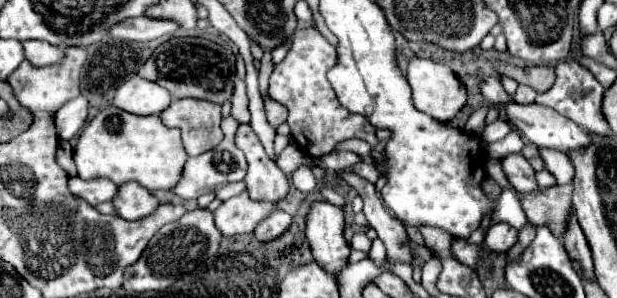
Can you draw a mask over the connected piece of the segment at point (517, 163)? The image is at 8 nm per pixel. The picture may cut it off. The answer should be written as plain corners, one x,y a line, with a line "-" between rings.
509,154
503,158
503,170
511,182
511,186
519,192
533,194
533,190
541,190
535,180
535,170
525,162
523,154

